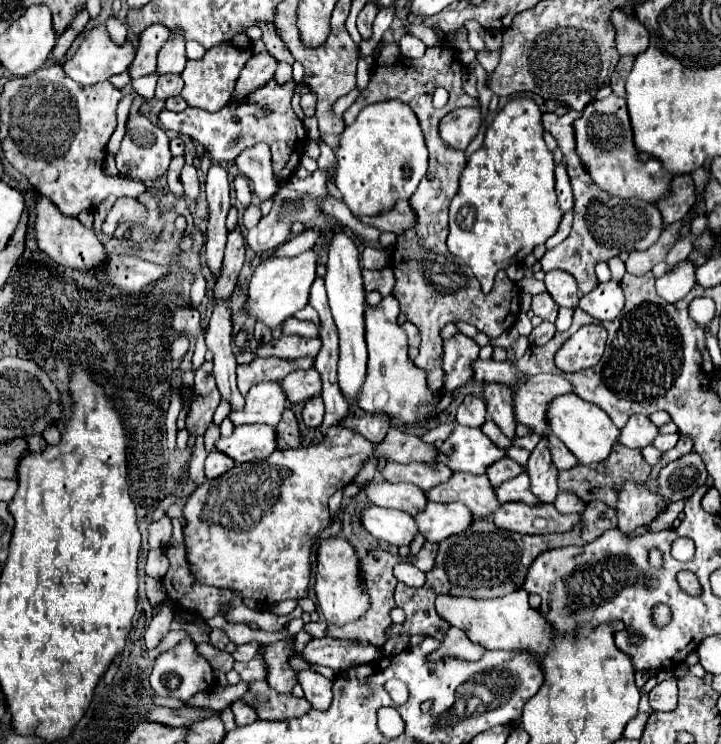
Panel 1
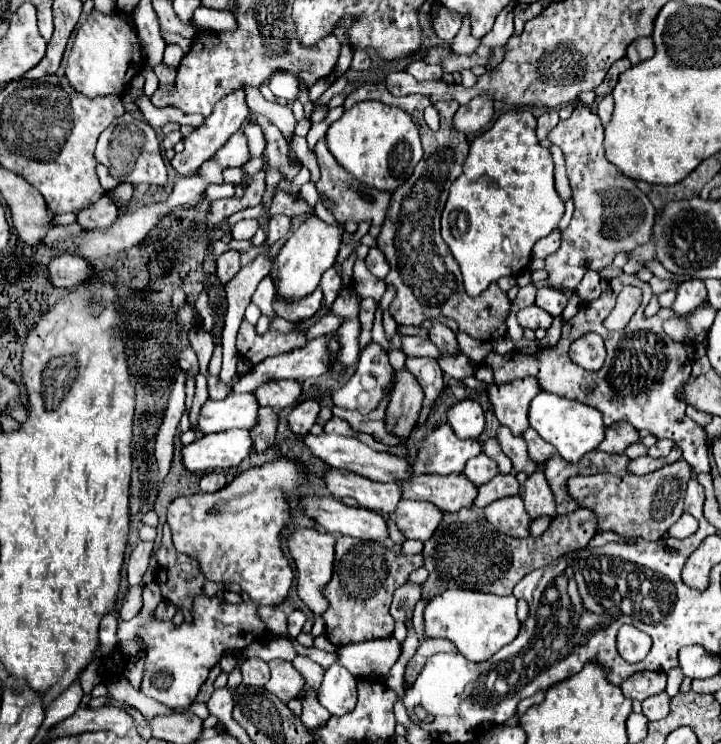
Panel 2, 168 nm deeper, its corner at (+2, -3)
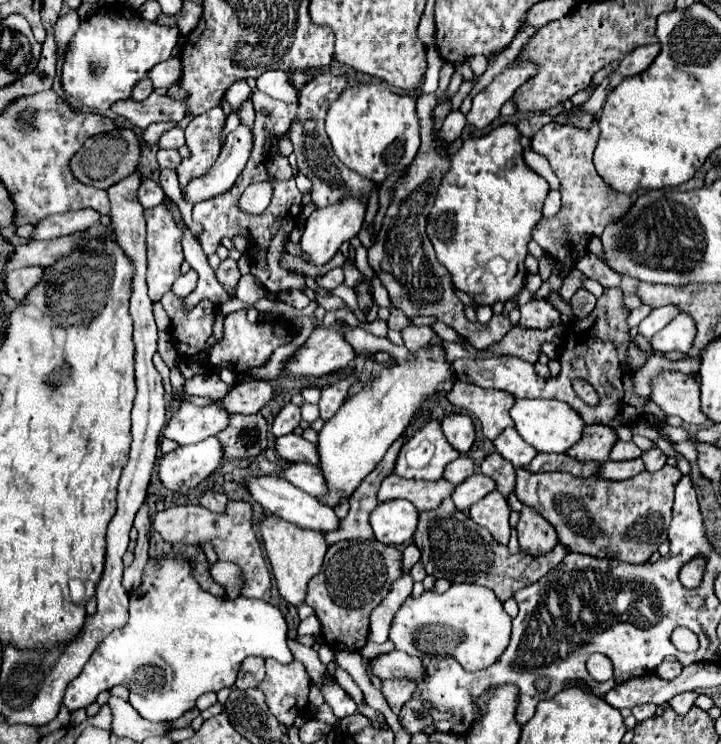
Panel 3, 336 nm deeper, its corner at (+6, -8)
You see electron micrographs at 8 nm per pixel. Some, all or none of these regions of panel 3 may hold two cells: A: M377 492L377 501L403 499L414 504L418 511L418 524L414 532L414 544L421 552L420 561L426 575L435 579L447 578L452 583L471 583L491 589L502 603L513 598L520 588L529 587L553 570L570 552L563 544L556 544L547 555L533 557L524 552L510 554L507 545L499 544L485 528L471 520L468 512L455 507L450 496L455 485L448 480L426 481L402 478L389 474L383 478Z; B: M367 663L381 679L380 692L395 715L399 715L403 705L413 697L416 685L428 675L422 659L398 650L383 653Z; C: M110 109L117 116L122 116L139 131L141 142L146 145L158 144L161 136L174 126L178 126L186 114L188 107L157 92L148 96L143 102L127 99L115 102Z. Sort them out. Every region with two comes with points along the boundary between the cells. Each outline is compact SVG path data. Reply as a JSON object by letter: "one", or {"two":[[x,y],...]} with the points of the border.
{"A":{"two":[[449,497],[447,496],[433,509],[418,512]]},"B":{"two":[[381,680],[387,678],[407,678],[416,684]]},"C":{"two":[[176,123],[173,120],[158,121],[139,131]]}}

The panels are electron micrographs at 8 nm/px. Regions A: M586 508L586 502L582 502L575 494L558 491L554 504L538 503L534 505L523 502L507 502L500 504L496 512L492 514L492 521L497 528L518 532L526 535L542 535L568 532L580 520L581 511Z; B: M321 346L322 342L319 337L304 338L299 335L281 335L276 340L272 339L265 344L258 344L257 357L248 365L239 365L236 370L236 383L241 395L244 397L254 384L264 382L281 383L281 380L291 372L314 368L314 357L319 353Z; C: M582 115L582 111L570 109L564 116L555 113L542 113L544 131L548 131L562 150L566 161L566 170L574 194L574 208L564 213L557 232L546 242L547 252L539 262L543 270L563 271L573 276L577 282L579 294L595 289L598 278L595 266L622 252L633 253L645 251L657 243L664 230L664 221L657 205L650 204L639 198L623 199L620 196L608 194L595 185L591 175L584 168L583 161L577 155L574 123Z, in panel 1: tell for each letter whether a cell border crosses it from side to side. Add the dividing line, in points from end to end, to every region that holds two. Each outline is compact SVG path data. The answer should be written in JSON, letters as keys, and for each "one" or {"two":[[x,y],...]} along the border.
{"A":{"two":[[554,504],[554,507],[560,513],[579,513]]},"B":{"two":[[257,357],[274,356],[284,359],[295,359],[303,356],[313,357]]},"C":{"two":[[572,211],[573,218],[569,233],[558,244],[547,249]]}}

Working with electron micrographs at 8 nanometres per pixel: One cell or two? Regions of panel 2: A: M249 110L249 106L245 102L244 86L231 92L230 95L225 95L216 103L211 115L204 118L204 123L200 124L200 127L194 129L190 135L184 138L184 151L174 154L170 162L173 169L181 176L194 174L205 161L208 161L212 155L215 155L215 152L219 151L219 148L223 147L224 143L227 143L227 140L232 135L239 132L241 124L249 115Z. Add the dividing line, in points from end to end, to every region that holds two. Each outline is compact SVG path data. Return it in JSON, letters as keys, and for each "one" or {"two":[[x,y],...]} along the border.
{"A":"one"}

